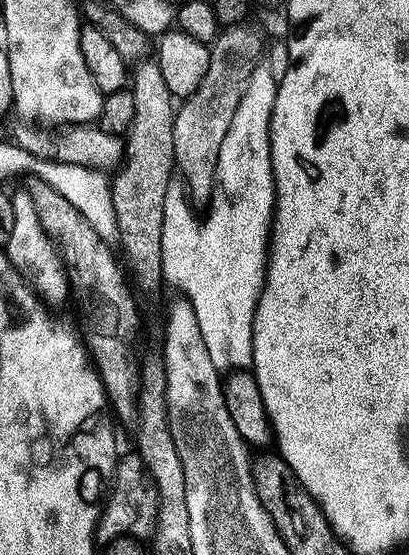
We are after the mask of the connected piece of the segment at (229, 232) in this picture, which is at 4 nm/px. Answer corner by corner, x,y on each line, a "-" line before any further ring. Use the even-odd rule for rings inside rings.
259,63
254,70
250,72
250,77
242,85
242,98
232,115
232,123
228,127
228,135
224,135
224,143
220,143
220,153
218,162
214,171
215,187
212,196
209,198
210,214
207,215
206,221
196,219
189,213
191,208
189,198
180,193
174,194
174,191
168,191
165,195
165,203
162,211
161,227
161,267
162,278
165,284
178,289
179,293
185,300
190,302
196,313
196,319
200,323
201,335
204,338
205,346
208,349
208,355
212,358
212,363
218,368
219,372
226,373
229,371
242,371
253,366
253,349
254,349
254,312
258,306
258,300
262,294
262,288
266,282
266,259
270,251
270,222
274,220
274,172
272,171
272,159
270,158
270,120
272,111
276,103
278,94
278,81
272,79
272,71
268,71
265,63
-
214,313
227,313
228,316
234,317
229,321
228,318
222,317
217,321

